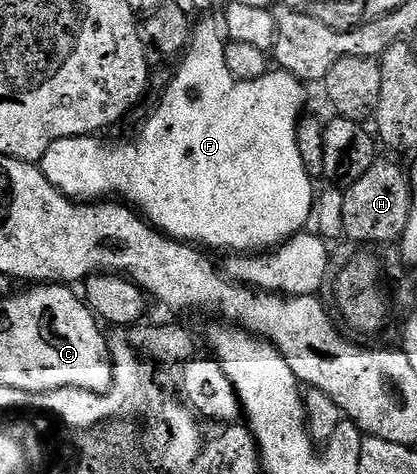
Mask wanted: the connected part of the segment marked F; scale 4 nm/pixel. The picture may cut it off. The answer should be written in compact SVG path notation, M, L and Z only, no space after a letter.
M204 19L195 24L188 50L179 60L180 68L172 79L172 84L164 91L156 111L148 115L148 120L140 127L140 132L133 139L124 139L121 143L103 143L100 137L81 137L78 139L59 139L46 149L46 153L39 161L40 171L64 195L77 201L104 201L109 197L119 197L125 204L142 212L143 218L155 230L165 234L169 239L179 239L181 243L199 245L201 248L213 247L216 251L236 251L232 253L264 253L269 249L275 249L282 243L288 242L294 235L301 234L304 227L309 226L314 215L314 180L306 173L306 165L302 165L302 157L298 153L298 141L296 140L296 126L300 123L304 107L305 84L295 79L289 71L279 69L269 70L267 75L254 81L242 81L226 69L226 57L224 56L225 40L212 32L212 23Z

